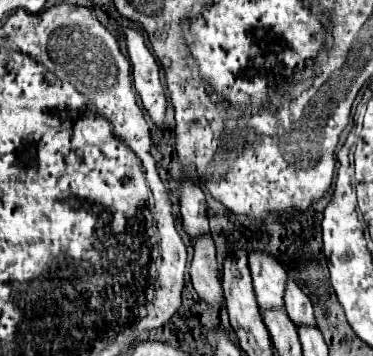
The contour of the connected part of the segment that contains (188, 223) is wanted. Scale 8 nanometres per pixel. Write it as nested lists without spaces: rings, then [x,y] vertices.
[[[186,180],[182,182],[180,190],[180,214],[182,214],[182,224],[186,234],[196,240],[202,238],[204,234],[210,236],[210,226],[208,226],[208,216],[206,216],[206,200],[198,184]]]

